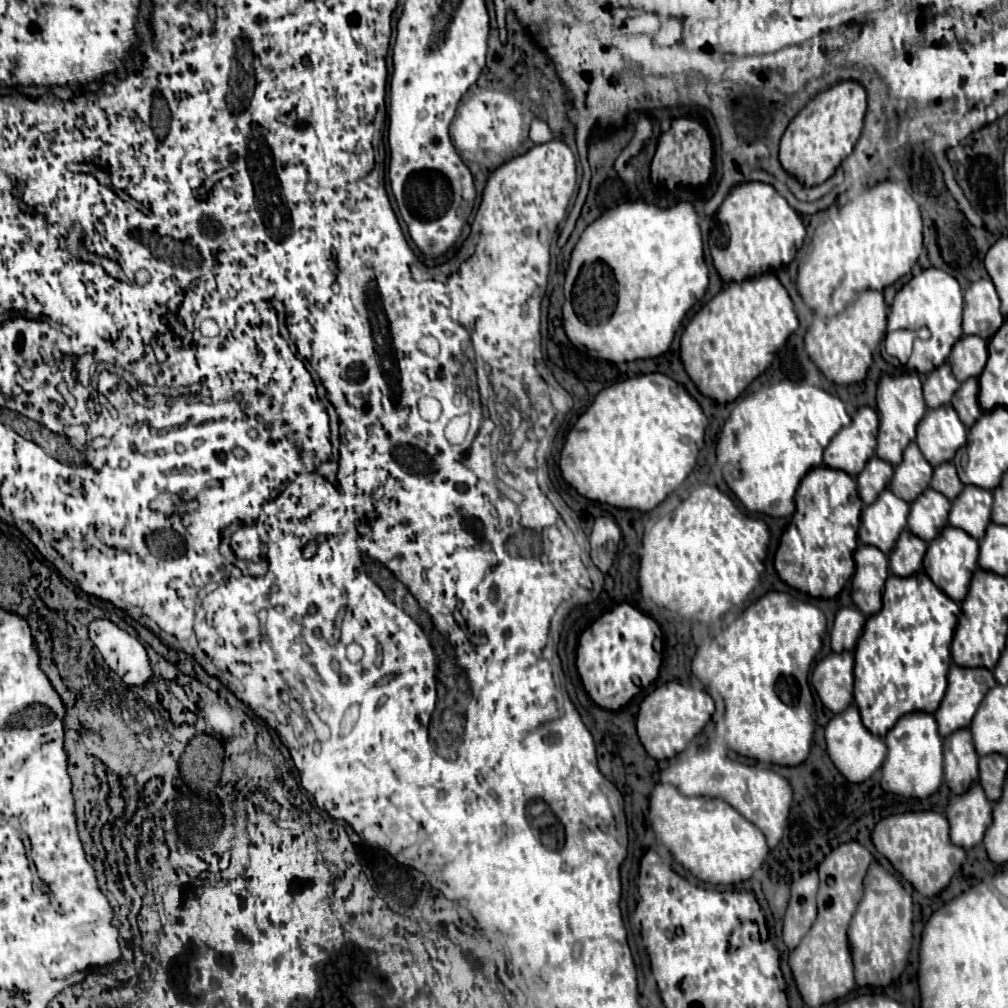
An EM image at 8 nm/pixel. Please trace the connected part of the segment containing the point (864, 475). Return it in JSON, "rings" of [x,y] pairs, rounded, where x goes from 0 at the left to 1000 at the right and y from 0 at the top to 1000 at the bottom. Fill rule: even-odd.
{"rings":[[[864,453],[860,457],[858,465],[850,471],[850,487],[858,501],[868,497],[868,493],[882,481],[884,469],[886,469],[884,459],[876,457],[872,453]]]}

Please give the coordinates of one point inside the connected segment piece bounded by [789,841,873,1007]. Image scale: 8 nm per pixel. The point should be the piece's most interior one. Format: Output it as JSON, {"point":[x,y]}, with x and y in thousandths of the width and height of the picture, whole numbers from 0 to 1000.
{"point":[814,956]}

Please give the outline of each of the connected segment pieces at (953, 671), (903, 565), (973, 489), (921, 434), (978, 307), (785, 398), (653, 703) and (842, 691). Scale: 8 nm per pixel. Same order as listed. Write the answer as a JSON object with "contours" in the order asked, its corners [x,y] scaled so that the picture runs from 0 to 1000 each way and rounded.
{"contours":[[[[943,660],[939,670],[939,688],[928,705],[932,729],[939,731],[947,723],[961,721],[971,695],[975,695],[979,684],[987,682],[985,668],[977,662],[951,662]]],[[[898,525],[892,531],[892,537],[888,539],[888,545],[882,551],[884,566],[892,572],[902,572],[904,568],[910,568],[914,564],[918,547],[920,547],[920,539]]],[[[957,481],[955,487],[943,497],[941,521],[963,529],[967,535],[975,535],[975,529],[983,517],[983,487],[969,481]]],[[[941,400],[920,406],[916,418],[910,422],[910,441],[926,463],[943,457],[955,438],[959,438],[959,426]]],[[[971,277],[957,289],[957,307],[955,307],[955,330],[969,332],[981,338],[991,322],[995,313],[991,311],[991,295],[983,277]]],[[[783,376],[741,392],[725,408],[711,439],[711,457],[727,463],[727,469],[719,471],[723,485],[743,507],[761,509],[767,513],[785,513],[789,507],[789,485],[793,483],[793,477],[801,467],[816,459],[816,445],[822,441],[824,434],[840,422],[840,418],[844,418],[844,412],[838,408],[838,400],[832,394],[813,384],[787,380]]],[[[672,676],[658,678],[650,682],[634,699],[634,707],[632,707],[634,735],[648,753],[652,755],[666,753],[672,747],[676,747],[680,739],[699,721],[707,705],[709,705],[707,693],[699,686],[674,680]]],[[[842,646],[820,650],[809,660],[805,678],[816,699],[832,707],[846,695],[846,650]]]]}

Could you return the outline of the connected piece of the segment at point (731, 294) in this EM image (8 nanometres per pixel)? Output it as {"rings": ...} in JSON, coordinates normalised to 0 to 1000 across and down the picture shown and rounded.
{"rings":[[[755,271],[735,281],[725,279],[719,281],[717,287],[684,316],[676,332],[676,358],[680,362],[680,368],[689,378],[697,392],[707,394],[713,400],[721,400],[731,396],[735,388],[765,362],[771,346],[781,338],[781,334],[789,326],[791,313],[787,307],[787,299],[779,285],[769,275],[769,271]]]}

